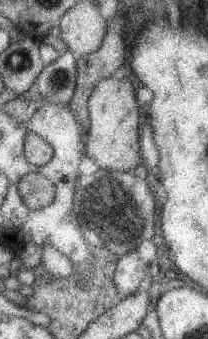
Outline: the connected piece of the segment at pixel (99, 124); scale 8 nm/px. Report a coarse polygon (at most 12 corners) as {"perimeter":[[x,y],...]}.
{"perimeter":[[126,77],[88,99],[85,154],[108,171],[142,160],[138,105]]}

